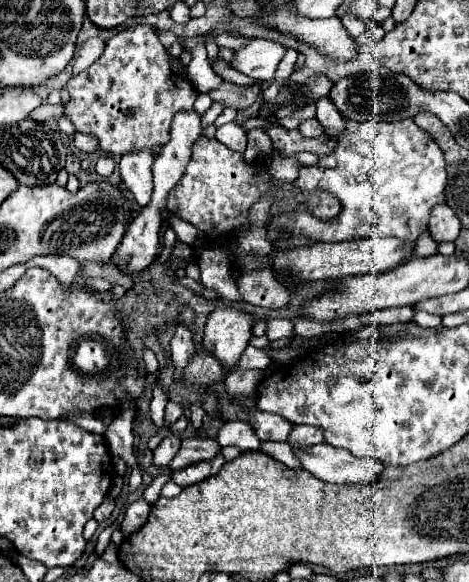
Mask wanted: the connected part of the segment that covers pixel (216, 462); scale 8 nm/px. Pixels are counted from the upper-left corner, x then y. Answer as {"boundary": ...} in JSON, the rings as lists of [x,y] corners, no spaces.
{"boundary":[[[219,453],[215,459],[209,459],[207,463],[193,463],[191,467],[185,467],[185,469],[179,469],[179,471],[173,471],[173,481],[179,483],[181,487],[201,483],[203,479],[215,475],[215,473],[223,467],[223,463],[225,463],[225,459],[223,459],[223,455]]]}

